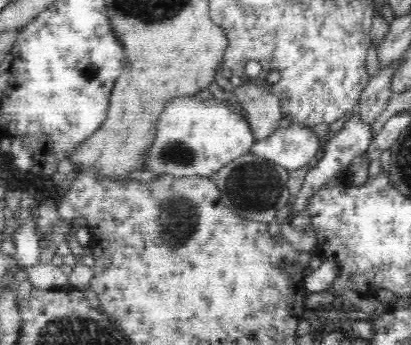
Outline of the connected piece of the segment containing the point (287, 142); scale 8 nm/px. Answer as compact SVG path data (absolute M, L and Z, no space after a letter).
M294 123L290 128L277 128L265 140L257 140L251 152L275 162L288 171L301 169L319 153L322 129Z

